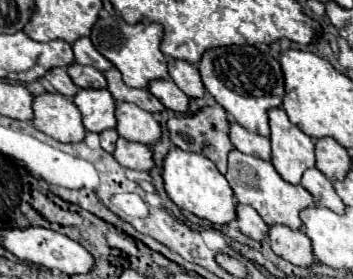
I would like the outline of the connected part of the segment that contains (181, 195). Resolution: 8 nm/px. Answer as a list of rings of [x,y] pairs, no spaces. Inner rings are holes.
[[[170,147],[168,155],[164,157],[162,165],[162,179],[164,189],[168,197],[184,211],[194,213],[200,219],[206,219],[216,225],[224,225],[236,219],[236,199],[232,195],[232,189],[228,187],[228,181],[220,171],[216,171],[216,165],[206,159],[204,155],[182,151],[178,147]]]

